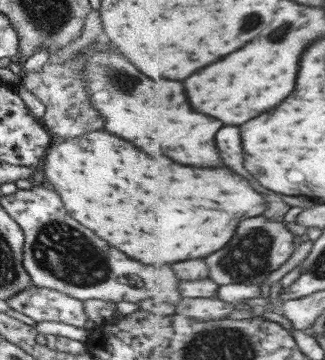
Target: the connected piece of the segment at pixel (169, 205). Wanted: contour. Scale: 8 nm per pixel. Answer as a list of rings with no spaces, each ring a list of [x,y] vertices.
[[[105,131],[85,133],[77,139],[65,139],[59,144],[49,145],[38,169],[45,182],[61,197],[65,209],[75,221],[91,229],[111,247],[145,265],[209,257],[233,239],[243,219],[259,217],[267,211],[265,197],[251,185],[249,179],[243,179],[231,169],[205,169],[179,165],[169,157],[147,157],[145,153],[135,151],[131,143]]]

